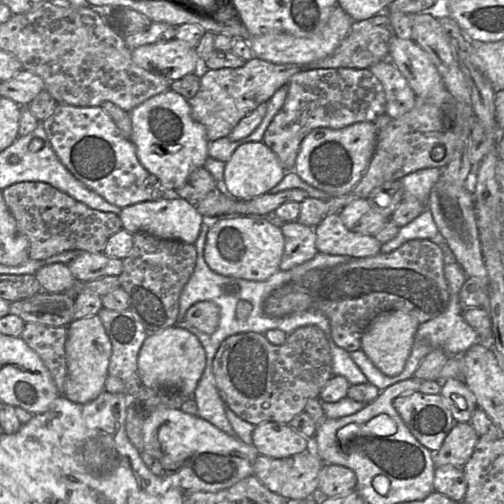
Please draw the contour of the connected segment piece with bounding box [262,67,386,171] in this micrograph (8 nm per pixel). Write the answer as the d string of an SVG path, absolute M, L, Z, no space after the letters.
M369 68L301 70L288 83L286 100L267 127L262 142L278 157L285 171L293 171L300 145L315 128L341 129L357 122L374 122L386 114L386 95Z

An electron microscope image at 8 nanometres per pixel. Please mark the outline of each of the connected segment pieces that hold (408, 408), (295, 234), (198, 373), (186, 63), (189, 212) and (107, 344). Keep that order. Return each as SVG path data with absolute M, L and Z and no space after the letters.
M403 394L394 399L393 406L413 436L432 453L441 448L456 423L440 394Z
M295 221L283 223L280 229L285 241L280 270L290 270L311 260L318 253L315 227Z
M173 326L156 333L149 333L138 355L138 370L145 387L179 391L192 398L206 365L205 351L195 335Z
M182 40L146 44L131 50L132 61L139 67L170 82L194 73L200 78L207 69L195 48Z
M166 191L166 197L156 201L144 201L122 208L120 219L123 229L135 234L147 233L160 239L178 240L194 244L199 236L203 216L195 204L180 199L175 191Z
M98 315L73 320L67 327L65 344L67 376L64 396L78 404L86 404L96 399L104 391L108 366L112 355L112 345Z

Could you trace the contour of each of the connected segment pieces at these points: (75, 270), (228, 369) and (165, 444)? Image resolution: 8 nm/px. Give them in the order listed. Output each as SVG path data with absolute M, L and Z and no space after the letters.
M82 251L66 264L77 282L87 282L104 276L119 276L123 271L123 261L108 257L103 252Z
M316 326L296 329L281 345L271 344L261 333L232 335L219 346L212 371L226 407L254 426L264 422L289 424L305 410L309 399L319 397L333 376L329 342Z
M180 409L155 410L143 426L143 441L147 453L160 462L164 473L184 492L215 492L229 488L253 475L253 465L259 456L253 445Z

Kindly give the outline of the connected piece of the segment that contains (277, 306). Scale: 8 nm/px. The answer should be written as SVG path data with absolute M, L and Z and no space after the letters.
M412 239L405 242L400 247L398 247L397 249L389 253L380 252L374 256L355 258L349 262L341 263L332 267L313 269L309 271L300 279L293 281L292 284L286 285L282 288L278 288L277 290L269 294L267 297L267 300L265 301L265 313L271 317L279 318L279 317L287 317L294 314L299 314L305 311L321 312L329 320L331 336L334 343L337 346L346 350L347 352L351 353L361 349L361 339L365 330L372 322L372 320L376 316L382 313L394 311L394 310L401 310L410 314L411 316L414 316L419 322L419 324L427 322L435 318L436 316L440 315L441 313L443 313L448 306L449 298L450 298L449 286L444 275L444 266L445 266L444 254L442 252L442 249L437 243L435 243L431 239Z

